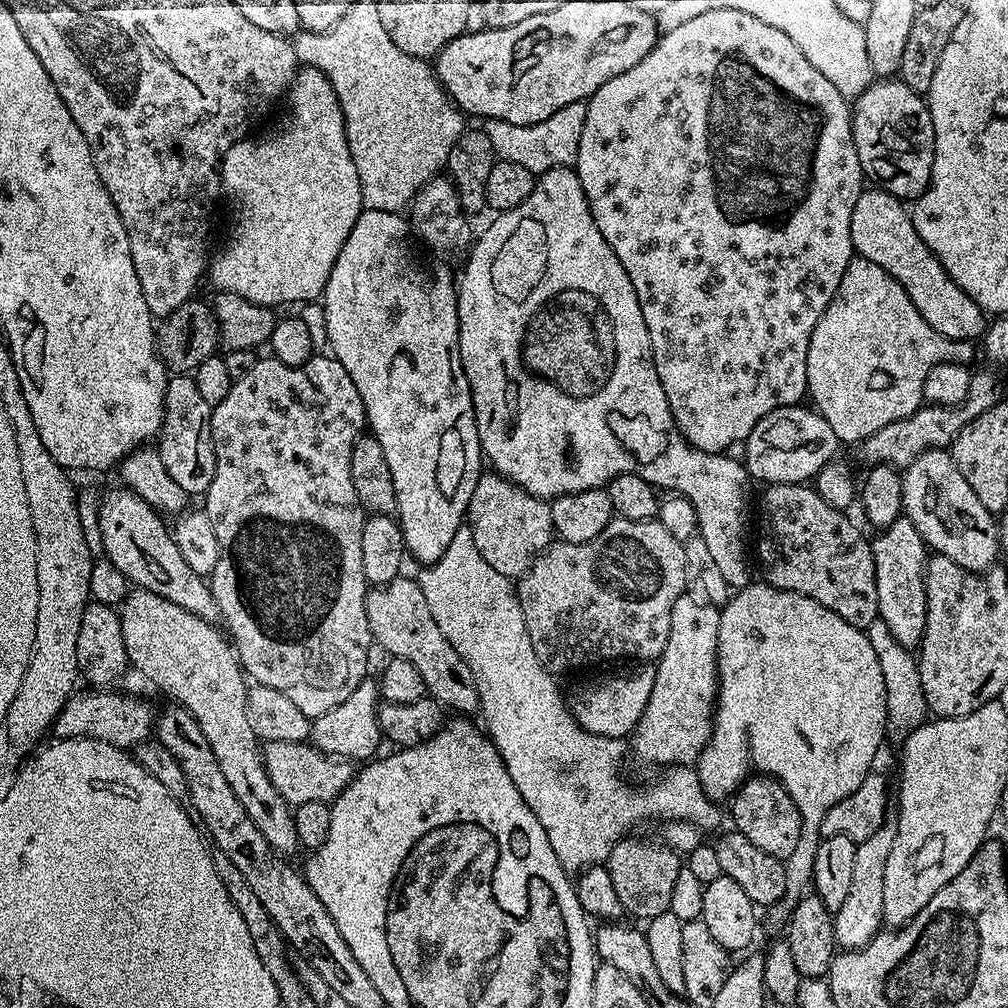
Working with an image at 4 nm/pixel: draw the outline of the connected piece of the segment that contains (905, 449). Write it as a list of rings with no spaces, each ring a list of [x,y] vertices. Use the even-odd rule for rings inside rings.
[[[973,371],[970,390],[966,390],[966,398],[961,404],[957,404],[954,408],[941,404],[921,406],[914,414],[882,426],[882,430],[878,430],[859,445],[858,451],[865,460],[865,465],[891,464],[894,468],[907,470],[914,462],[914,458],[922,455],[927,448],[944,450],[951,446],[956,440],[956,435],[971,420],[978,418],[978,414],[986,414],[986,410],[993,408],[1001,398],[1000,384],[996,381],[994,373]]]

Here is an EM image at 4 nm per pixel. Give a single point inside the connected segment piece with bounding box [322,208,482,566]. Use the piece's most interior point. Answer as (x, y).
(392, 320)

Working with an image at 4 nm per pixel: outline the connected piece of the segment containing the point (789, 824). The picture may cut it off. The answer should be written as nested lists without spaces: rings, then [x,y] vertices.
[[[763,774],[749,775],[748,779],[736,789],[735,796],[731,797],[731,804],[730,820],[736,823],[733,824],[735,831],[750,838],[750,842],[754,842],[754,846],[758,846],[758,850],[762,850],[774,858],[782,861],[790,858],[791,852],[794,851],[796,843],[798,843],[798,834],[802,834],[802,818],[798,814],[798,806],[794,806],[794,798],[790,798],[790,794],[786,794],[786,790],[775,778]]]

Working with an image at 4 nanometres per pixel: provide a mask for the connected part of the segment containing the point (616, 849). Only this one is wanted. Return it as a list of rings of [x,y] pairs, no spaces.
[[[622,839],[613,846],[606,867],[610,874],[610,882],[614,882],[614,890],[622,901],[625,913],[629,917],[637,916],[641,922],[647,922],[668,911],[674,882],[678,879],[682,867],[682,856],[676,849],[669,848],[667,844],[655,839],[632,839]]]

